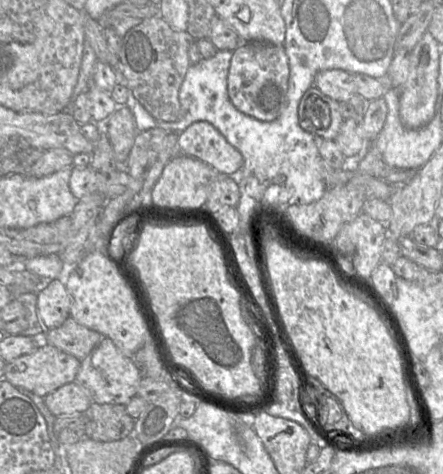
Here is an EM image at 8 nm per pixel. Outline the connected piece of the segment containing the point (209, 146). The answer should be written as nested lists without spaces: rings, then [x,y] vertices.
[[[197,121],[178,134],[180,154],[198,159],[223,175],[237,175],[243,166],[241,153],[210,123]]]

